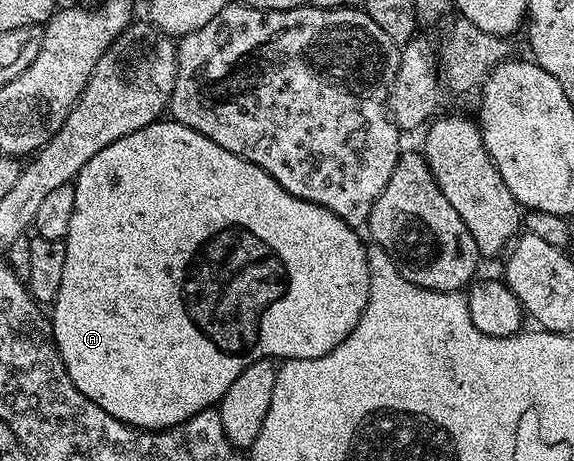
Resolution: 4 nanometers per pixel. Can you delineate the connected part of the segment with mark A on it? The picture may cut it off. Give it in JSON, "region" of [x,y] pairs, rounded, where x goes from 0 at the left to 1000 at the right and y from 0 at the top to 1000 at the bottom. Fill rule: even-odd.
{"region":[[[303,262],[261,267],[253,271],[253,280],[239,280],[218,297],[197,306],[197,315],[183,315],[183,323],[176,323],[176,332],[164,336],[138,369],[138,377],[127,390],[127,403],[131,425],[127,427],[127,471],[120,479],[120,505],[113,521],[117,529],[113,586],[106,590],[106,627],[99,627],[99,644],[85,675],[89,720],[96,733],[96,755],[103,759],[103,772],[127,835],[134,835],[134,844],[141,844],[141,852],[148,852],[148,861],[155,861],[155,870],[176,879],[176,887],[183,887],[183,896],[204,905],[204,913],[221,918],[232,928],[253,935],[287,935],[293,926],[307,926],[308,920],[333,909],[343,896],[373,885],[399,844],[399,835],[406,835],[406,826],[413,826],[413,818],[420,818],[423,803],[456,779],[498,783],[566,774],[566,766],[587,757],[587,748],[594,748],[594,740],[601,740],[601,731],[608,731],[608,722],[615,722],[622,696],[629,696],[629,679],[636,679],[636,662],[643,653],[643,584],[639,581],[639,536],[625,521],[627,503],[620,495],[610,492],[601,479],[594,479],[594,471],[587,471],[587,462],[551,440],[531,436],[524,427],[510,427],[502,414],[490,410],[490,401],[483,401],[483,393],[476,393],[476,384],[469,384],[469,375],[462,375],[462,367],[441,358],[430,345],[413,341],[413,332],[399,332],[399,323],[385,323],[385,315],[378,315],[378,306],[364,306],[364,297],[357,297],[322,271]]]}

